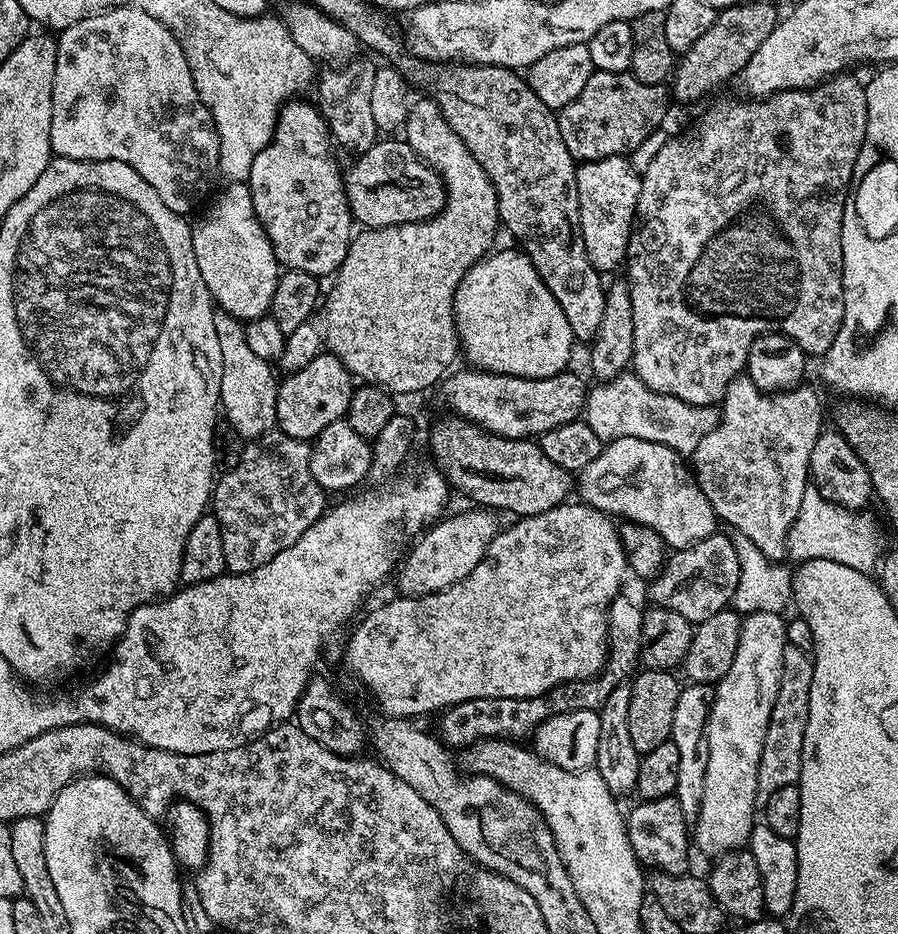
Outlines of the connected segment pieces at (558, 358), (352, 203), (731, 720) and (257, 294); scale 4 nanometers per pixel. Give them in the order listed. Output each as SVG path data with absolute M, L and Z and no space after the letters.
M513 248L493 251L479 260L458 286L454 314L462 356L481 372L550 378L569 367L574 345L570 322L566 322L558 298L550 294L534 262L523 250Z
M380 138L370 150L359 153L356 160L343 173L344 189L348 205L352 211L353 221L357 225L369 228L389 228L399 224L423 223L430 220L444 209L447 204L447 192L444 182L437 175L435 167L425 163L423 159L408 145L404 138Z
M779 612L750 613L740 621L738 650L730 670L715 685L716 697L708 719L706 784L694 821L694 840L711 854L743 848L758 816L755 794L758 766L767 723L778 694L786 645L786 620Z
M228 182L223 186L225 188L220 193L215 193L216 201L205 210L204 217L192 224L194 258L198 262L198 270L202 270L202 282L206 282L215 307L238 321L249 322L259 316L269 315L274 290L282 275L282 266L276 260L270 238L254 214L254 202L247 183Z

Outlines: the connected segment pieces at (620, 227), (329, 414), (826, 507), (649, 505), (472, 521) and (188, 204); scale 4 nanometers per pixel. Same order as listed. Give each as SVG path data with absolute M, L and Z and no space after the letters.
M627 155L585 160L576 169L582 242L590 262L601 274L612 272L625 263L636 222L640 177L641 173Z
M324 350L314 362L306 362L302 370L287 373L276 389L276 423L279 431L290 438L313 441L330 422L345 419L348 415L354 377L337 356Z
M809 486L804 491L798 518L788 531L787 555L793 556L796 562L826 559L842 562L842 566L850 566L850 570L871 573L881 559L882 549L880 532L866 513L864 510L844 508L841 504L830 502L815 486Z
M618 438L607 441L598 458L594 458L590 466L578 473L578 496L583 503L597 508L599 512L606 512L613 518L624 516L620 518L634 524L650 526L672 550L689 548L694 542L702 542L702 538L713 535L718 527L716 512L710 502L706 502L706 494L702 494L696 484L695 475L690 471L685 457L669 444L661 444L655 438Z
M492 510L472 511L476 512L460 512L457 516L445 515L415 541L417 544L412 549L407 549L395 577L401 597L419 598L446 590L454 586L454 582L466 578L466 574L470 574L470 570L474 570L474 566L482 562L498 531L497 513Z
M108 8L93 16L82 18L82 22L74 22L74 26L67 28L65 32L59 33L56 40L56 65L54 66L54 86L52 87L52 117L50 118L50 146L53 153L59 158L70 158L71 160L117 160L126 162L162 198L170 210L181 214L188 211L207 194L211 193L212 179L217 179L220 170L220 143L216 127L212 121L208 107L198 98L198 90L194 86L194 78L190 74L190 66L186 62L186 54L182 46L176 40L176 35L158 18L154 18L146 10L137 8Z

